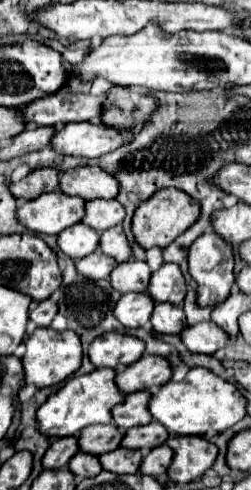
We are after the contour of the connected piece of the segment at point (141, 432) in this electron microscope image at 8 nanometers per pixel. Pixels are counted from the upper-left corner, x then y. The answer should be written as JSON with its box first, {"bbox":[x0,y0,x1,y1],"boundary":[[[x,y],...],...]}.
{"bbox":[122,421,168,449],"boundary":[[[152,421],[146,427],[132,427],[130,431],[126,431],[124,439],[122,439],[122,447],[128,449],[154,449],[162,443],[166,443],[168,439],[168,431],[166,427],[162,427],[162,423]]]}

